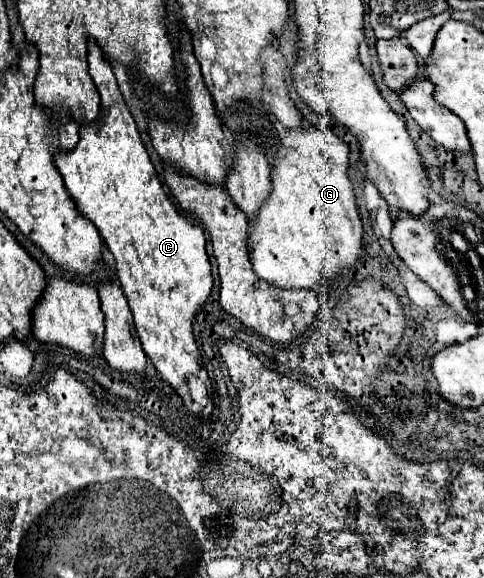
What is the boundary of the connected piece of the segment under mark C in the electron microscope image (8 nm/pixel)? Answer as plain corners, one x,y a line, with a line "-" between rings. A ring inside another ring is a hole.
88,38
88,64
102,100
100,116
80,128
80,142
74,150
60,150
60,154
56,154
56,168
78,204
78,210
92,220
116,260
116,274
132,310
136,334
144,352
160,376
180,394
186,408
208,418
212,414
212,400
208,406
196,408
190,400
186,378
186,374
196,374
210,386
192,332
194,316
212,292
204,232
200,224
184,216
166,196
140,140
134,118
126,108
112,66
94,38

